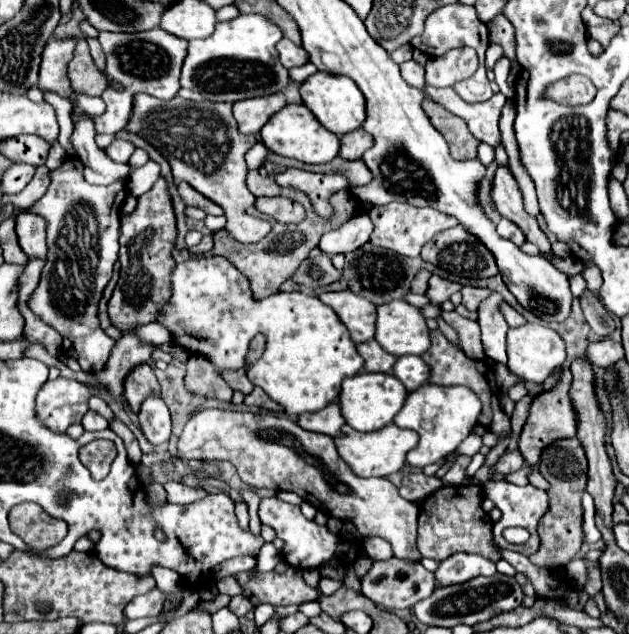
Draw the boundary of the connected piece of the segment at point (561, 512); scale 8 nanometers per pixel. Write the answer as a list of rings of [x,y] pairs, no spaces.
[[[563,439],[549,445],[541,455],[541,475],[551,483],[549,493],[549,511],[547,517],[539,523],[541,549],[531,557],[539,567],[565,567],[583,545],[583,507],[581,497],[587,485],[587,457],[577,439]]]

